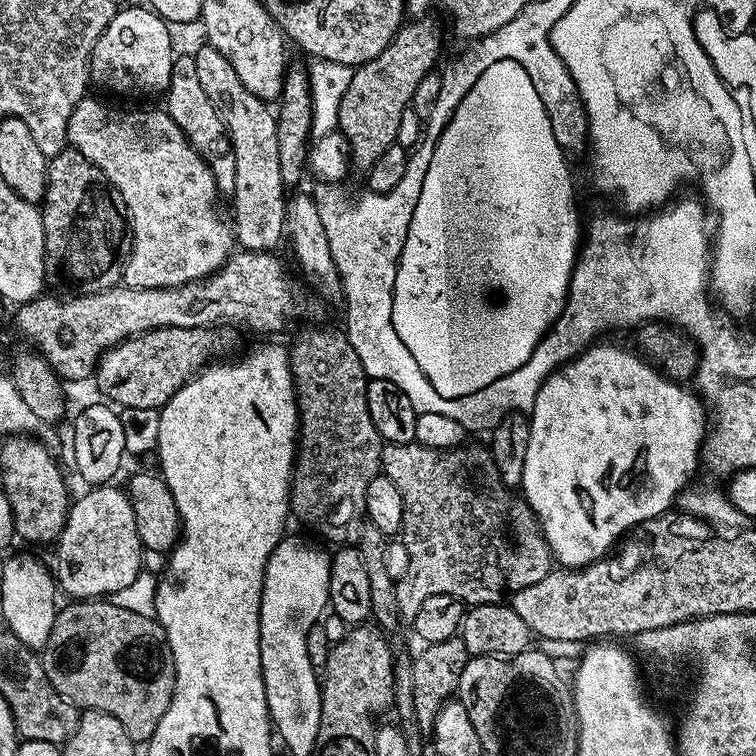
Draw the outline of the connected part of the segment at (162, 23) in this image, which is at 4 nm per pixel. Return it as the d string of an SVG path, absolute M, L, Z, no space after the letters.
M146 6L119 9L95 43L89 61L91 81L114 92L165 93L176 57L170 31L168 22Z

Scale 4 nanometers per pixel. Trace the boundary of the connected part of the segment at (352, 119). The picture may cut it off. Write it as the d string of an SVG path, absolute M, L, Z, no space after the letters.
M424 14L409 19L396 31L390 46L386 46L378 58L370 58L370 62L353 71L350 86L346 86L346 94L342 94L342 102L338 106L338 130L348 143L351 163L355 167L357 164L360 170L374 166L379 155L396 143L398 126L402 122L402 114L411 105L414 89L428 72L437 67L440 32L432 18Z

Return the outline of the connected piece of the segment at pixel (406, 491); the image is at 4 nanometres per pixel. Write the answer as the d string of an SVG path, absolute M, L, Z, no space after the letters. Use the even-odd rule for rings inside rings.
M415 442L410 444L384 444L381 450L381 469L383 475L390 478L390 482L394 482L394 486L398 486L398 494L402 494L403 500L403 518L400 531L400 541L406 546L408 552L408 569L404 576L395 581L396 590L395 597L398 598L398 608L403 619L411 620L416 617L419 607L427 598L433 597L434 594L450 594L452 597L458 597L467 605L484 605L499 603L505 596L504 590L508 585L509 591L524 589L526 586L534 586L534 582L538 582L541 578L546 578L546 574L550 574L554 570L554 557L550 546L544 537L544 531L540 528L540 524L536 520L534 510L524 499L519 491L508 488L498 474L498 466L494 462L491 451L487 447L484 448L480 444L471 444L465 442L457 444L455 448L431 448L430 446L422 446ZM456 468L468 468L468 476L472 480L476 480L476 484L464 484L464 480L460 477L460 472Z

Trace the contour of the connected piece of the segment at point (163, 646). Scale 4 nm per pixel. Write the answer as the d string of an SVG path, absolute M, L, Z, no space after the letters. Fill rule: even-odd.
M80 598L68 602L65 608L63 605L56 613L54 630L50 630L50 638L46 638L46 646L39 658L42 670L46 670L46 678L50 678L60 696L77 709L93 708L118 718L133 742L147 742L152 737L176 692L174 658L160 621L134 614L134 610L126 610L108 598Z

